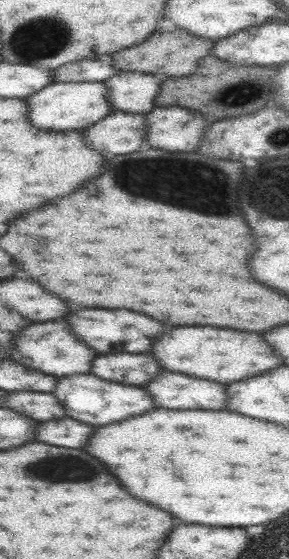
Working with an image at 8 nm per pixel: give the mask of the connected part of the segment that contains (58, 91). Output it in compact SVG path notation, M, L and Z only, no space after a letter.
M50 82L26 99L27 118L36 129L83 130L112 113L104 82Z

